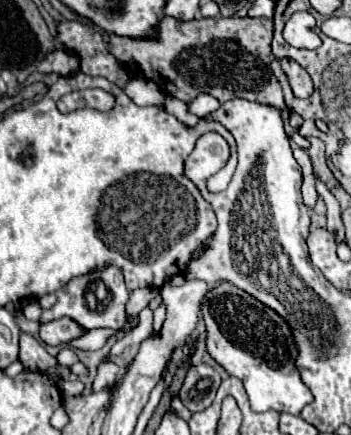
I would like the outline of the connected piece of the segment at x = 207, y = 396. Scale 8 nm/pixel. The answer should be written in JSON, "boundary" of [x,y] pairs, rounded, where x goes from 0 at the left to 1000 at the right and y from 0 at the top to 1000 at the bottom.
{"boundary":[[[587,834],[547,839],[536,848],[536,862],[524,871],[524,885],[519,885],[507,913],[547,949],[581,945],[587,936],[604,931],[615,899],[627,890],[627,876],[632,871],[627,871],[621,853],[604,848],[598,839],[587,839]]]}

